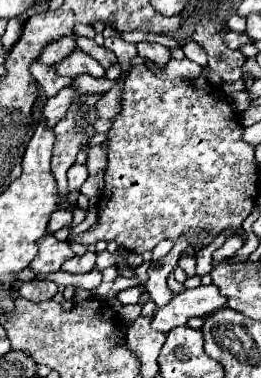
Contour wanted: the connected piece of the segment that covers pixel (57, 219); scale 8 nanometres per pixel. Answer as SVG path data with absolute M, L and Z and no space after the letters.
M58 209L58 211L54 211L54 215L52 215L52 219L50 219L48 231L54 233L54 231L58 231L58 229L62 229L62 227L68 227L70 223L72 223L72 213Z

